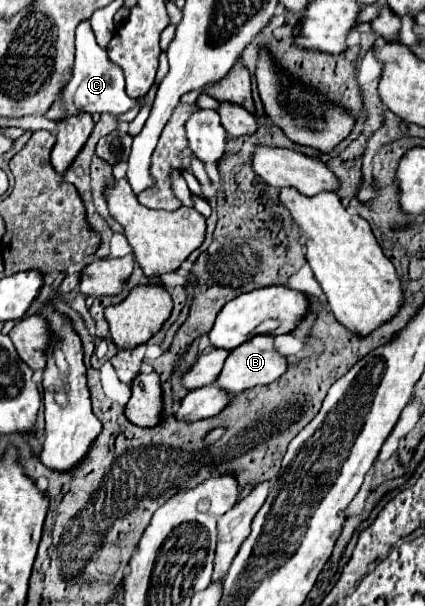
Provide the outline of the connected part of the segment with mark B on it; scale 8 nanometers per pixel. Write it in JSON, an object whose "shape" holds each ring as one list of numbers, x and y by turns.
{"shape":[[255,335,253,339,245,341,243,345,235,347,233,351,229,351,229,357,225,359,223,371,219,373,219,377,215,379,215,383,227,391,229,395,241,393,249,387,255,387,259,383,271,383,277,377,281,377,287,369,287,361,283,355,279,355,273,347,273,337,271,335]]}

